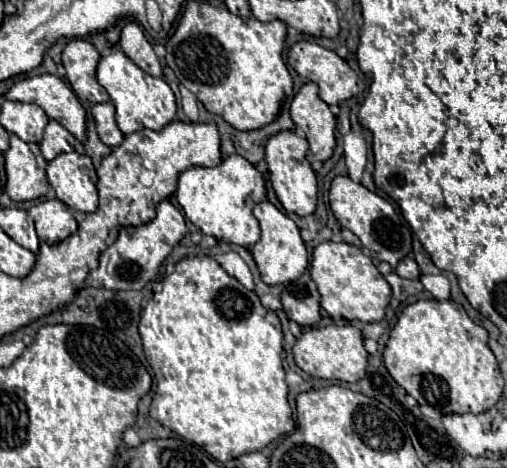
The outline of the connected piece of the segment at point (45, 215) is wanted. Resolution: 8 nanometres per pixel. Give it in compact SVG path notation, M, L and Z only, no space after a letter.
M45 200L35 204L29 210L29 216L35 222L39 240L47 244L59 244L77 230L77 220L73 210L59 200Z

